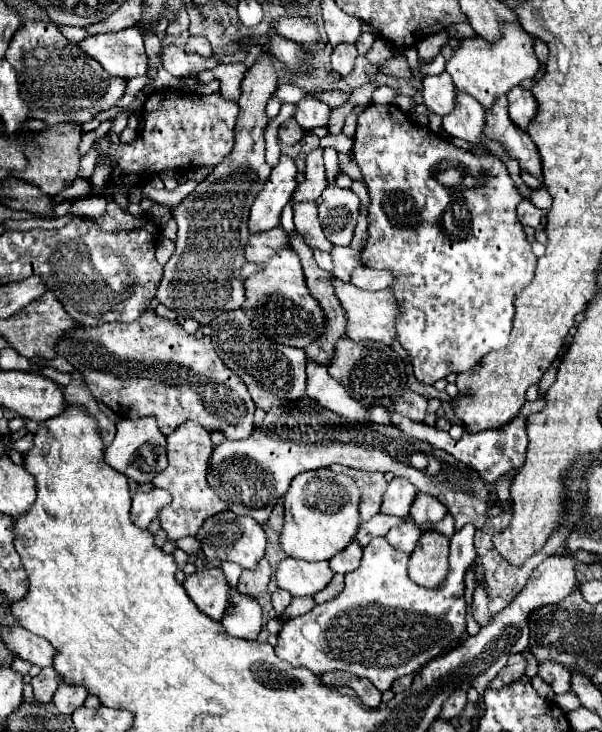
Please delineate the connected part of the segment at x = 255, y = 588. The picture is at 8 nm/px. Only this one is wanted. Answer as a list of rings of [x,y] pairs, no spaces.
[[[262,559],[260,565],[254,571],[242,571],[242,577],[240,577],[236,589],[242,595],[248,595],[252,599],[258,599],[268,589],[270,577],[272,577],[272,569],[270,569],[268,561]]]

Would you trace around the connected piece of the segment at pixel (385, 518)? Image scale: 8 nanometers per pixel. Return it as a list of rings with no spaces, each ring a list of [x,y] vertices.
[[[378,513],[374,515],[370,521],[362,523],[358,533],[356,533],[356,539],[362,547],[366,547],[370,543],[370,539],[378,537],[378,535],[386,535],[392,527],[404,523],[404,517],[394,517],[394,515],[384,515],[384,513]]]

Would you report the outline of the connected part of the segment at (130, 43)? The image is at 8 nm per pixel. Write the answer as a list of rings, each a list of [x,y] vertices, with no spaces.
[[[128,27],[106,35],[90,35],[76,45],[100,61],[110,75],[118,75],[126,81],[146,75],[148,57],[144,51],[142,31],[138,27]]]

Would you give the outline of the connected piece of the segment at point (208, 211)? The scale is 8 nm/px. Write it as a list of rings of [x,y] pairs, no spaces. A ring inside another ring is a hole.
[[[262,49],[260,59],[246,71],[242,81],[242,97],[240,97],[240,119],[236,123],[236,141],[232,153],[214,167],[214,171],[198,183],[198,187],[172,209],[172,217],[178,225],[176,233],[176,251],[172,253],[170,261],[164,265],[164,275],[156,289],[156,299],[176,311],[180,317],[192,317],[200,325],[208,325],[220,313],[240,309],[244,303],[244,277],[240,269],[244,265],[244,247],[248,243],[248,217],[250,207],[258,193],[262,191],[268,175],[270,165],[264,159],[264,131],[268,127],[266,103],[278,89],[278,71],[274,67],[274,57],[268,49]]]

